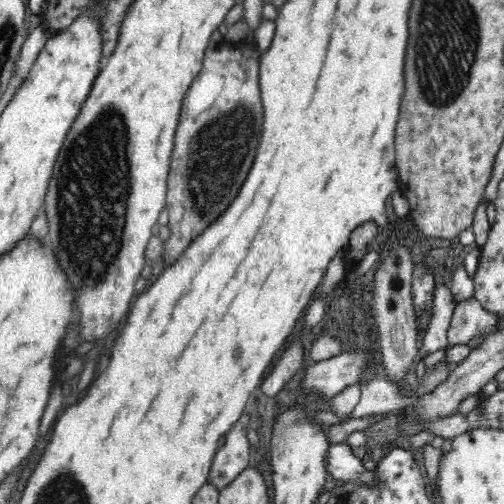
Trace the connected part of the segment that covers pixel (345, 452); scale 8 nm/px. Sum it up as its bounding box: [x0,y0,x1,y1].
[325,443,373,484]

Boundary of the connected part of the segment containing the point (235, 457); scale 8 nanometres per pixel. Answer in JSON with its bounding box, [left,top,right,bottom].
[207,416,249,491]

